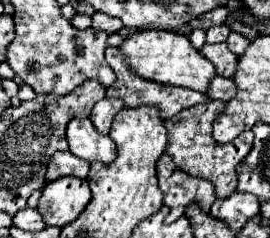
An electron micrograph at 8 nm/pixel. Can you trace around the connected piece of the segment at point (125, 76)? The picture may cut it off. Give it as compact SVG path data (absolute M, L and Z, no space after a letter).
M115 47L115 71L117 71L117 81L107 89L107 95L121 97L127 107L145 105L145 103L157 105L161 109L163 119L171 119L173 115L177 115L179 111L191 107L191 105L209 101L207 95L203 95L195 89L161 85L157 81L149 81L149 79L135 75L129 69L119 47Z

